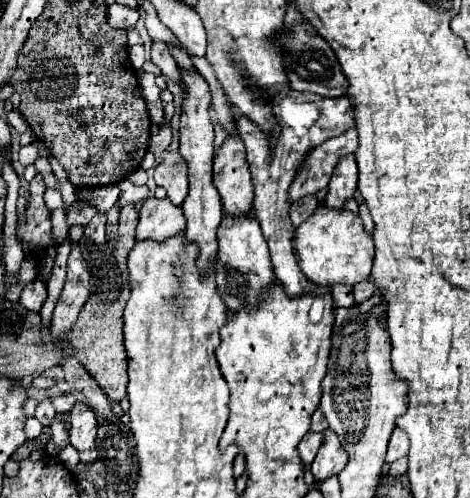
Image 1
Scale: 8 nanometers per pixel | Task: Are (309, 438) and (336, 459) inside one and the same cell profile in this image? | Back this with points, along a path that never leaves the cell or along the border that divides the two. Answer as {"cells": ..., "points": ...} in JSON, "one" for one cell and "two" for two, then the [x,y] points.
{"cells":"two","points":[[310,468],[311,464],[314,462],[314,459],[316,458],[316,455],[318,454],[318,451],[320,450],[320,447],[323,445],[323,432]]}

